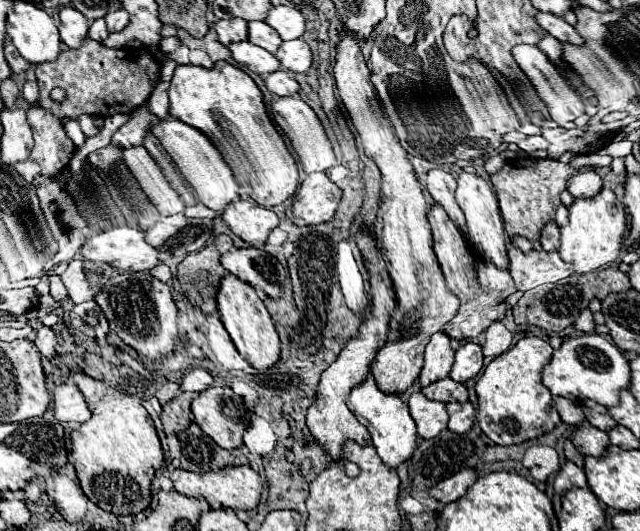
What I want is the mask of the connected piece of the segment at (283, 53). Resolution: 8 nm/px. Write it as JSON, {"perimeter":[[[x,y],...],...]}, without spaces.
{"perimeter":[[[292,39],[292,41],[284,41],[278,51],[276,51],[276,59],[282,63],[282,67],[286,67],[288,71],[294,73],[304,73],[310,69],[312,65],[312,51],[308,47],[308,43],[304,39]]]}

